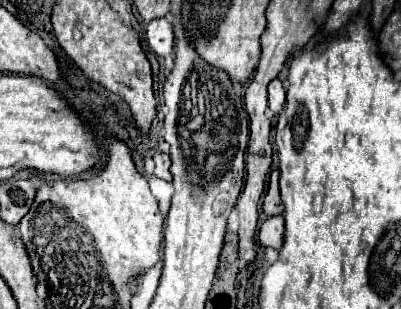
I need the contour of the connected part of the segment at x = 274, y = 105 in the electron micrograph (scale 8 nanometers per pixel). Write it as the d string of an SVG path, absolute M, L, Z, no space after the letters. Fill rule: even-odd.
M273 79L269 83L269 109L279 115L279 111L285 107L285 89L279 79Z

